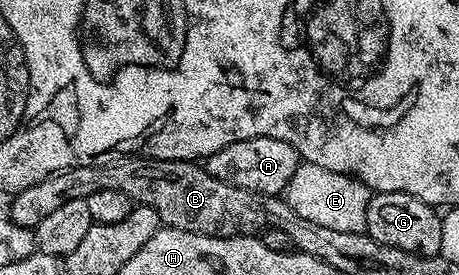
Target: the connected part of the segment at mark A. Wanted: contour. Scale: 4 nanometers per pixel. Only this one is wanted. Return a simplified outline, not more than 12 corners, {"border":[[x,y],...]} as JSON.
{"border":[[252,137],[212,153],[216,181],[281,196],[299,162],[276,137]]}

